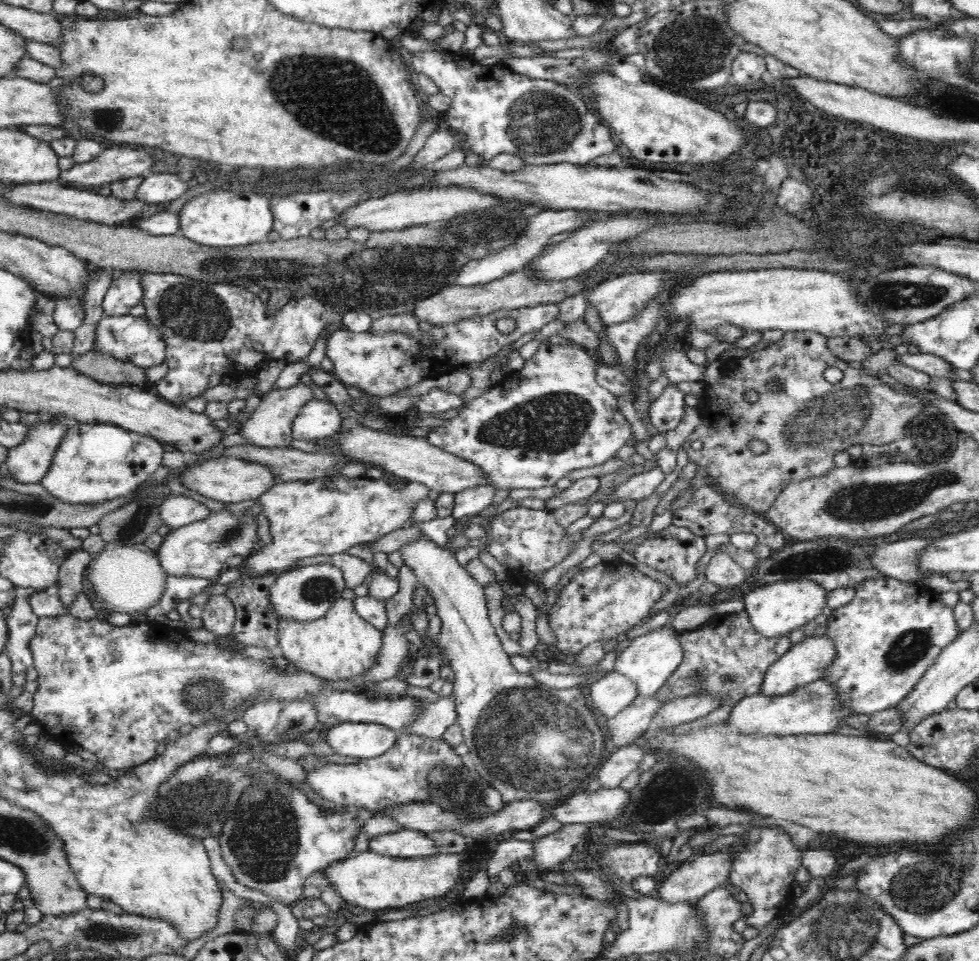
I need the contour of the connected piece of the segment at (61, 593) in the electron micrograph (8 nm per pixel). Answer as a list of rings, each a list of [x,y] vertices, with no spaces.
[[[78,549],[69,553],[67,559],[61,564],[57,576],[57,595],[64,606],[70,606],[78,592],[83,590],[83,572],[90,564],[93,555]]]

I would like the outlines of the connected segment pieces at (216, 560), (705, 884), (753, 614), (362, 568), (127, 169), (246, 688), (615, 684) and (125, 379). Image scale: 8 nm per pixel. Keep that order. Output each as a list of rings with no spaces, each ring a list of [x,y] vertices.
[[[248,508],[239,515],[227,509],[210,512],[206,520],[192,522],[169,532],[160,545],[157,555],[163,569],[170,576],[193,576],[215,580],[224,570],[226,559],[234,555],[247,557],[260,548],[256,530],[256,515],[246,515]]]
[[[728,851],[695,854],[673,870],[653,895],[672,904],[695,903],[713,888],[728,886],[732,861]]]
[[[782,580],[774,584],[756,586],[743,596],[744,611],[751,627],[762,636],[784,636],[792,630],[808,624],[818,614],[827,612],[826,593],[817,582],[811,580]]]
[[[347,552],[334,553],[330,556],[318,556],[316,564],[331,564],[341,568],[348,588],[356,588],[364,582],[364,578],[371,574],[372,564],[363,558],[352,556]]]
[[[106,147],[94,160],[74,163],[74,168],[61,170],[57,181],[63,187],[109,185],[130,177],[150,174],[154,158],[132,147]]]
[[[68,612],[39,619],[29,647],[38,671],[38,690],[31,713],[34,721],[42,725],[42,734],[57,744],[82,747],[98,757],[98,767],[109,770],[129,771],[152,761],[157,756],[158,746],[170,732],[186,724],[198,727],[222,721],[245,705],[269,700],[308,700],[316,705],[317,723],[322,728],[352,722],[382,724],[402,732],[418,720],[416,708],[424,704],[424,700],[408,696],[379,699],[364,692],[337,692],[312,673],[294,667],[274,669],[264,660],[248,658],[238,650],[220,648],[216,641],[195,642],[184,630],[157,621],[114,626],[106,620],[80,620]]]
[[[613,670],[598,681],[589,686],[590,708],[596,710],[606,719],[620,714],[628,704],[632,704],[638,698],[638,689],[628,677],[618,675]]]
[[[94,350],[85,356],[74,357],[70,366],[101,383],[140,386],[147,381],[146,369],[130,362],[104,356],[102,353],[94,353]]]

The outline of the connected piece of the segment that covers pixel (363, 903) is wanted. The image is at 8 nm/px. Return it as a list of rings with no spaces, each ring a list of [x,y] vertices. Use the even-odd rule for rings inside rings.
[[[364,851],[324,869],[330,885],[344,901],[379,913],[448,894],[460,878],[460,853],[400,858]]]

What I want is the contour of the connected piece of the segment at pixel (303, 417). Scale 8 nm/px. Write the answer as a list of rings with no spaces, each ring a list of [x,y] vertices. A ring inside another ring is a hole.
[[[312,398],[300,409],[293,420],[291,433],[294,440],[315,442],[334,436],[340,430],[343,418],[340,411],[330,401]]]

